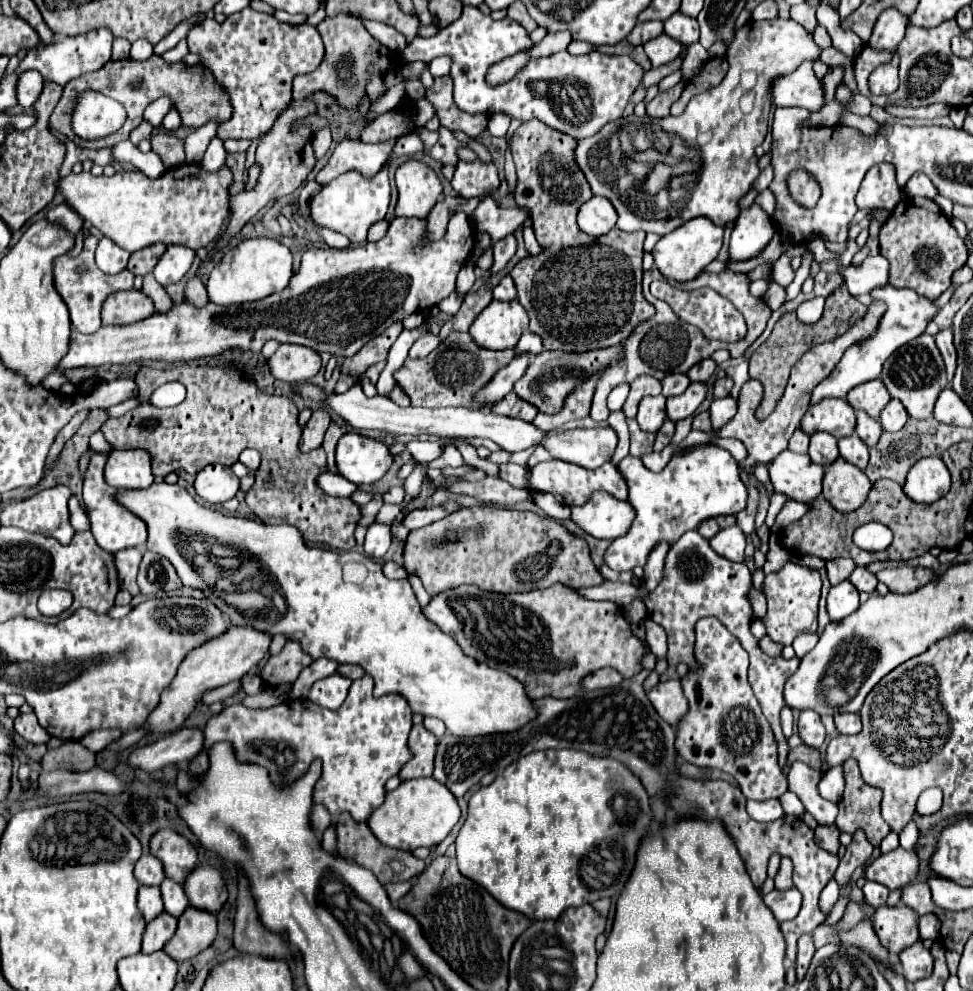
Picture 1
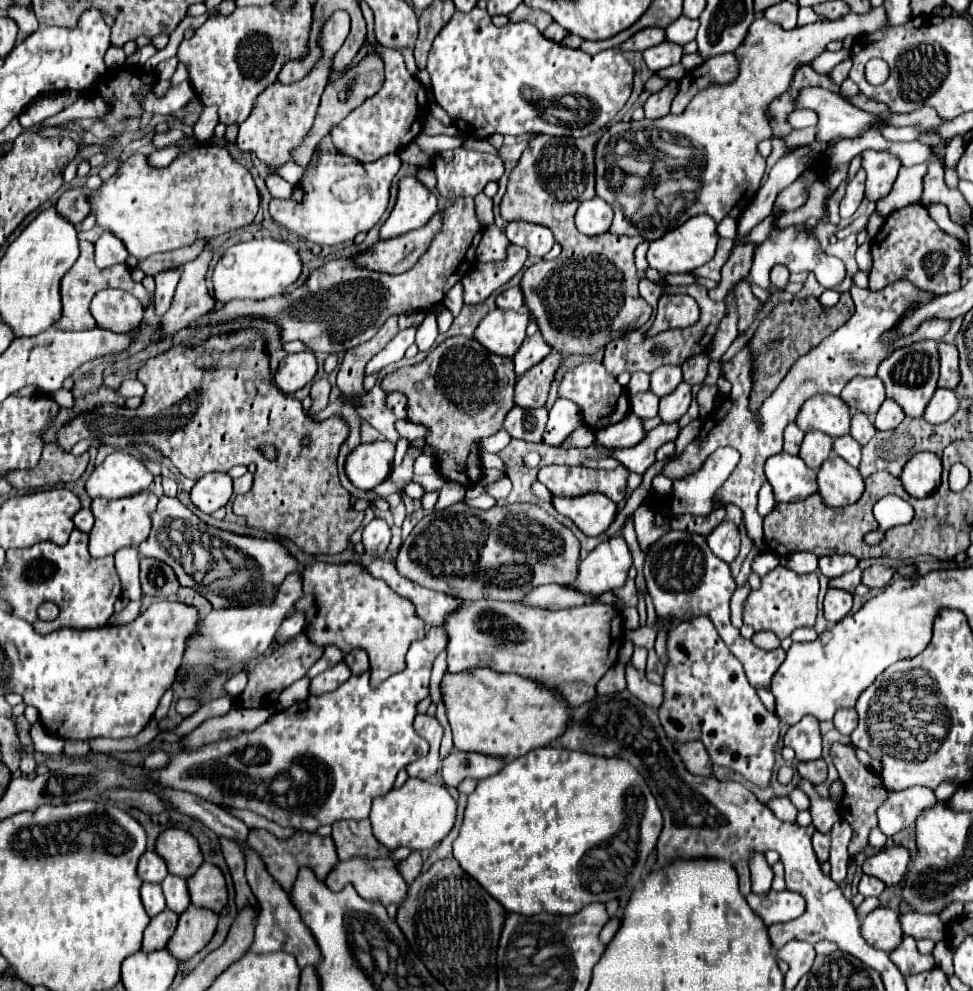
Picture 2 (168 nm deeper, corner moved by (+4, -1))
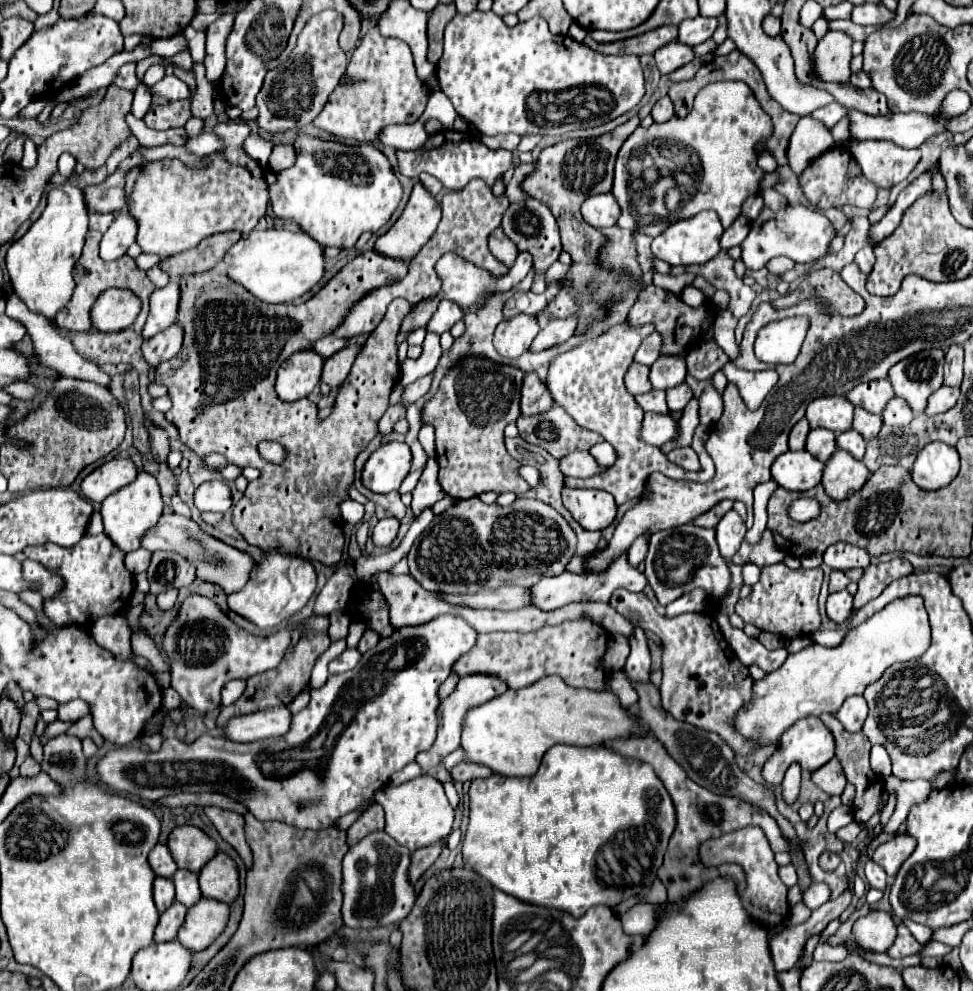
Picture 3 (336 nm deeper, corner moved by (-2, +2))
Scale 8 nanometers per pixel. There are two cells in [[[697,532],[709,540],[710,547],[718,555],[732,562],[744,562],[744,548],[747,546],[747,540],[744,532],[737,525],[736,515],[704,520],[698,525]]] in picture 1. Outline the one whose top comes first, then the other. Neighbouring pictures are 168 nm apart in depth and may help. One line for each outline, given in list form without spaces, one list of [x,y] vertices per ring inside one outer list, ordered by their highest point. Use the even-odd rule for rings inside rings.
[[[736,515],[718,516],[713,519],[704,520],[702,524],[698,525],[697,532],[706,540],[711,540],[721,530],[735,525],[737,525]]]
[[[735,525],[725,530],[721,530],[709,540],[710,547],[718,555],[731,560],[732,562],[744,562],[745,546],[747,546],[745,534]]]

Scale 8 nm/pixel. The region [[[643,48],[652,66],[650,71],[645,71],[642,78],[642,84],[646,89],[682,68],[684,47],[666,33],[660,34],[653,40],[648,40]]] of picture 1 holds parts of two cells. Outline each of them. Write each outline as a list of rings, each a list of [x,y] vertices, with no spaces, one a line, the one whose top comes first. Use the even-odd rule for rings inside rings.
[[[666,33],[660,34],[660,36],[653,40],[648,40],[643,45],[643,48],[650,60],[651,66],[654,68],[658,68],[664,64],[670,64],[684,53],[682,44],[667,36]]]
[[[681,55],[676,60],[672,61],[670,64],[664,64],[658,68],[652,67],[650,71],[645,71],[642,78],[643,86],[648,89],[655,84],[658,84],[667,75],[678,71],[682,68],[682,62],[684,61],[684,56]]]

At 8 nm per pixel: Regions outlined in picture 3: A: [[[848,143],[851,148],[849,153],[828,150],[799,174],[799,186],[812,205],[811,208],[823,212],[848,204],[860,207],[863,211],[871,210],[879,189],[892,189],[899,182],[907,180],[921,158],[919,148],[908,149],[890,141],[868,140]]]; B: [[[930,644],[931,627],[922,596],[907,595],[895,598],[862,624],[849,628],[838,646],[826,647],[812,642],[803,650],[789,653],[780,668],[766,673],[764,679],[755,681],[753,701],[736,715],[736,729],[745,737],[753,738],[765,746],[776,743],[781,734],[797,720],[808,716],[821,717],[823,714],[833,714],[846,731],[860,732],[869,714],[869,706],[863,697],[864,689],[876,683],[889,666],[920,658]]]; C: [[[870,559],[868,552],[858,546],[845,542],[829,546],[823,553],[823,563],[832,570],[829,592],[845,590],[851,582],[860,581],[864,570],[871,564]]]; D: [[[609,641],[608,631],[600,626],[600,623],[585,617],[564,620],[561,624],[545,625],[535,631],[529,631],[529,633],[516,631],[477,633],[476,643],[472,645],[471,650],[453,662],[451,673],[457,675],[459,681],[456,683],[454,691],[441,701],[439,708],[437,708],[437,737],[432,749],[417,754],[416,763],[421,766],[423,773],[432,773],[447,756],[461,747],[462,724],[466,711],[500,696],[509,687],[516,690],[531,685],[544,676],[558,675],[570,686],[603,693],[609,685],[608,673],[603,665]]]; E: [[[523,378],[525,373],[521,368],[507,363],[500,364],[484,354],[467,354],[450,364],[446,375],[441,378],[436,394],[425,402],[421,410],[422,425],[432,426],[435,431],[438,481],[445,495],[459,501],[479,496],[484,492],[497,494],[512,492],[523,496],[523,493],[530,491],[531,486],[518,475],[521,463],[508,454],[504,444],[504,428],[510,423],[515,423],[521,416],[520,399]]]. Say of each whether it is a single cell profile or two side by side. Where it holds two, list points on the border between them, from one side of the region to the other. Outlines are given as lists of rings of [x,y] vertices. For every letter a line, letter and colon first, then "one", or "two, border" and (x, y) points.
A: two, border (850, 152), (862, 173), (879, 188)
B: two, border (862, 695), (855, 694), (849, 696), (835, 714)
C: two, border (865, 568), (853, 567), (832, 571)
D: two, border (459, 679), (471, 673), (486, 673), (497, 677), (508, 687)
E: one

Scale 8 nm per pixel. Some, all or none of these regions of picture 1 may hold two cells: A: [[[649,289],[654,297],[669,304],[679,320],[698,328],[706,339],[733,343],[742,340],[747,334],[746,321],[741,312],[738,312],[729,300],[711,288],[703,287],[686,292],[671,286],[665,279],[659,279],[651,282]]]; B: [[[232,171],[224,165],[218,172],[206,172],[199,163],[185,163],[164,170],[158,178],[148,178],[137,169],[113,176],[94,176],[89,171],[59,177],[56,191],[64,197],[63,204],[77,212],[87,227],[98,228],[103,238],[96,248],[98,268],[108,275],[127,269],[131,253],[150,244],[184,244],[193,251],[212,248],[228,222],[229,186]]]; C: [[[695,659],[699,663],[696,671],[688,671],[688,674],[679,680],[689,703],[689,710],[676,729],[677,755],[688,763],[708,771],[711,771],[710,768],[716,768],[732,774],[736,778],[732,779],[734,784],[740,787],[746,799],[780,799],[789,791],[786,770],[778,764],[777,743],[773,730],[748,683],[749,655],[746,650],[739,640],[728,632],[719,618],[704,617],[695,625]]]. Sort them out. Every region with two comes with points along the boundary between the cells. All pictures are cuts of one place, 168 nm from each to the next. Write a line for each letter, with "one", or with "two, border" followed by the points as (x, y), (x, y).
A: one
B: two, border (103, 236), (105, 235), (113, 239), (130, 253)
C: one

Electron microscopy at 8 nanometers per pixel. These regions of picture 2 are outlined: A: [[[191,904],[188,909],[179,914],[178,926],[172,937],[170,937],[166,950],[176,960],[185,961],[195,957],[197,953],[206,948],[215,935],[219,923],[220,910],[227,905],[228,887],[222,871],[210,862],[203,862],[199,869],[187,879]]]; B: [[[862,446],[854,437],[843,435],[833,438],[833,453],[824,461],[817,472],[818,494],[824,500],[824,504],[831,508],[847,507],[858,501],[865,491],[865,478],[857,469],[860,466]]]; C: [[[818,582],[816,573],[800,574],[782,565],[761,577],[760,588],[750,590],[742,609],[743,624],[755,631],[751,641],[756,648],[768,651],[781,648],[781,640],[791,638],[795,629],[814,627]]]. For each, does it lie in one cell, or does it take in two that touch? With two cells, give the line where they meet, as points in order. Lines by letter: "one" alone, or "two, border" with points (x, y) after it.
A: two, border (191, 904), (210, 908), (218, 914)
B: two, border (833, 452), (836, 452), (856, 468)
C: two, border (755, 632), (758, 630), (770, 630), (780, 640)

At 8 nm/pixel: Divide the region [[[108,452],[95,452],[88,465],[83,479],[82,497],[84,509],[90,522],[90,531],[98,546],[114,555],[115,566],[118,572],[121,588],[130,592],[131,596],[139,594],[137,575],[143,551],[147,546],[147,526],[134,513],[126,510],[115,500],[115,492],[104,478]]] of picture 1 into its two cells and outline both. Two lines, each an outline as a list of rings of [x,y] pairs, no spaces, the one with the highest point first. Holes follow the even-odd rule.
[[[95,452],[83,479],[83,507],[90,522],[89,530],[92,531],[98,546],[112,555],[124,548],[138,547],[145,550],[147,546],[146,524],[115,500],[117,489],[109,486],[104,478],[103,470],[106,466],[107,456],[109,456],[108,452]]]
[[[132,547],[124,548],[124,550],[120,550],[114,554],[121,588],[130,592],[131,596],[139,594],[137,575],[143,551],[143,549],[138,547]]]

